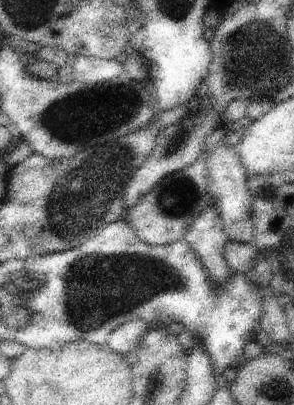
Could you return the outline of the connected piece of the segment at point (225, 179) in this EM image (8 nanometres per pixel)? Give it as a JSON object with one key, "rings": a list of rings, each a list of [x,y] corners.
{"rings":[[[222,139],[208,153],[206,168],[208,168],[208,174],[210,175],[209,192],[215,195],[220,220],[223,222],[224,232],[228,235],[229,240],[256,245],[256,242],[254,242],[252,197],[247,185],[246,168],[240,160],[237,148],[224,144]]]}

